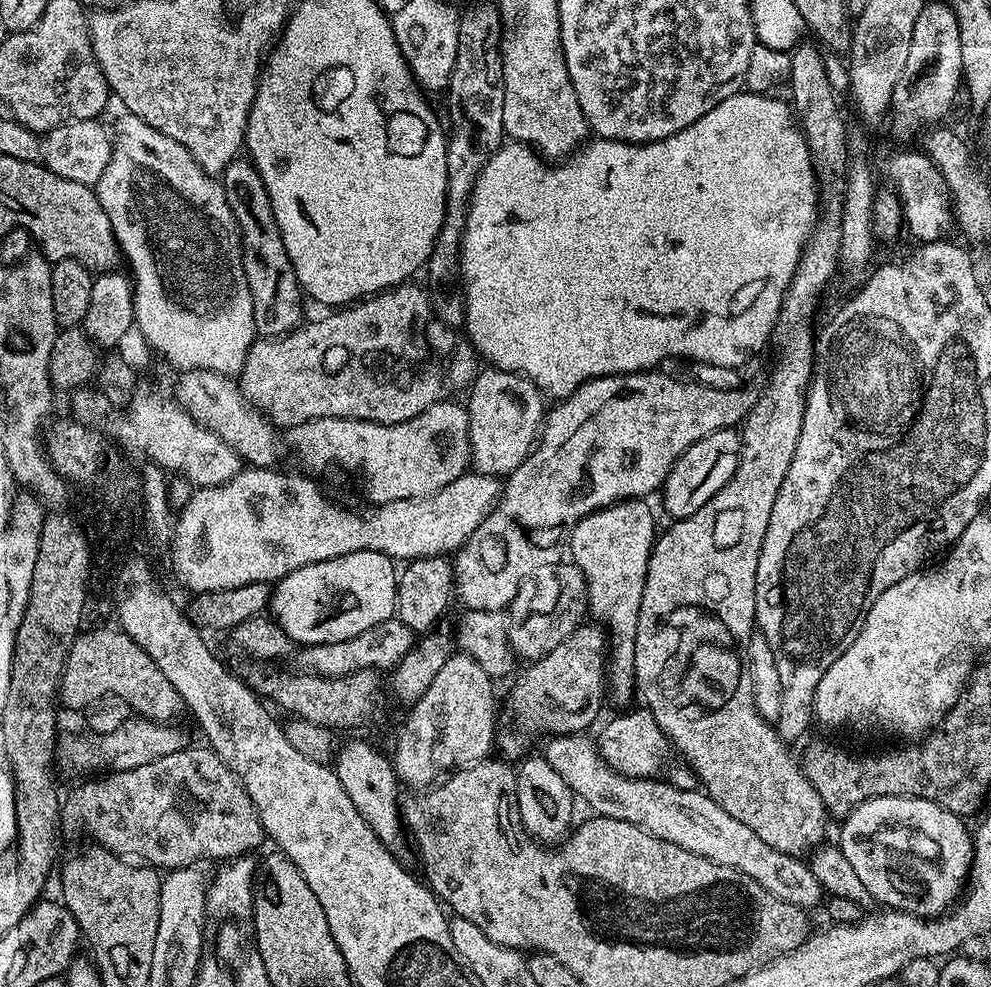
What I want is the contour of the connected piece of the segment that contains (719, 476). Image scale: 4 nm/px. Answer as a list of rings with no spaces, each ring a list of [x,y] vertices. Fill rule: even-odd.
[[[723,428],[694,442],[678,457],[662,485],[664,508],[672,515],[670,517],[673,521],[686,519],[700,510],[730,482],[739,466],[740,437],[739,431]]]

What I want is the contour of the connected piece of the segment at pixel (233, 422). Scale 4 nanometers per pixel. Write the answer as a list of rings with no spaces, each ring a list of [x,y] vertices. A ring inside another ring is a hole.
[[[190,368],[179,373],[180,381],[176,384],[176,392],[174,391],[174,399],[181,408],[185,408],[190,414],[190,418],[198,421],[203,428],[209,428],[214,434],[218,434],[218,438],[222,438],[222,442],[226,442],[226,446],[230,446],[240,455],[241,461],[245,465],[254,468],[272,468],[280,460],[280,444],[282,448],[282,440],[278,435],[277,429],[271,420],[259,412],[257,408],[252,407],[247,400],[240,394],[240,390],[235,379],[222,376],[218,372],[211,372],[209,368]]]

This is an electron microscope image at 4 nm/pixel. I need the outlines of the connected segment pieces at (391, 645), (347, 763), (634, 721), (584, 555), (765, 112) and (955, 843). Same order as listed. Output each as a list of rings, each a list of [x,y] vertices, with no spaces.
[[[399,618],[382,622],[378,626],[370,626],[370,630],[362,630],[362,634],[354,634],[354,638],[346,638],[342,642],[329,644],[310,644],[301,647],[295,653],[299,667],[305,672],[313,672],[326,678],[342,678],[354,674],[358,670],[395,669],[402,657],[412,649],[414,633]]]
[[[348,740],[339,745],[334,756],[334,771],[338,782],[342,782],[342,790],[350,794],[350,802],[354,802],[354,810],[362,814],[366,826],[374,830],[374,834],[392,852],[393,856],[403,857],[404,836],[406,840],[406,824],[400,820],[400,791],[402,785],[396,775],[391,759],[388,760],[376,748],[371,748],[364,740]]]
[[[624,710],[621,716],[616,716],[604,729],[598,737],[598,747],[600,756],[610,767],[616,772],[620,772],[624,776],[632,776],[638,779],[655,780],[659,778],[662,781],[668,781],[674,787],[695,789],[698,781],[695,772],[688,767],[687,763],[678,755],[675,748],[669,744],[664,736],[663,730],[658,726],[658,722],[652,717],[651,712],[641,710],[641,712],[628,712],[632,710]]]
[[[644,498],[622,500],[619,504],[611,504],[609,508],[597,508],[586,518],[582,518],[570,530],[566,544],[572,547],[571,563],[583,572],[587,588],[587,611],[593,621],[599,622],[610,637],[610,655],[606,660],[606,692],[616,704],[628,706],[632,700],[632,692],[637,691],[636,671],[634,670],[634,642],[640,603],[644,593],[644,583],[648,577],[648,563],[652,557],[652,546],[658,539],[656,516],[652,513],[649,501]]]
[[[741,90],[718,102],[714,110],[702,114],[698,122],[686,126],[679,136],[649,144],[592,138],[559,166],[545,162],[527,144],[501,144],[478,174],[478,182],[468,203],[464,246],[460,253],[464,327],[466,335],[472,339],[469,340],[471,347],[483,359],[485,356],[491,367],[525,376],[545,397],[553,396],[556,402],[574,395],[587,380],[646,372],[671,356],[685,356],[688,360],[713,364],[716,368],[736,368],[746,363],[764,343],[768,344],[773,339],[773,328],[784,295],[811,238],[821,207],[818,177],[812,169],[813,153],[808,150],[793,109],[785,101],[784,105],[772,98],[768,94]]]
[[[872,796],[869,800],[863,800],[853,812],[843,817],[841,824],[844,825],[840,828],[838,847],[842,850],[842,854],[846,854],[846,859],[850,861],[850,866],[854,866],[854,874],[858,874],[859,880],[862,881],[862,886],[866,886],[866,890],[870,890],[870,894],[876,899],[877,905],[883,906],[888,910],[899,910],[909,912],[915,916],[935,918],[945,911],[946,906],[955,905],[961,899],[962,889],[969,879],[972,867],[974,836],[970,828],[968,832],[967,826],[964,825],[967,823],[953,812],[948,812],[934,802],[923,800],[922,798],[914,798],[913,796]]]

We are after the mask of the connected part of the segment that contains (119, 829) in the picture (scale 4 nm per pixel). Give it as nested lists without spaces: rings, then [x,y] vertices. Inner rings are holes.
[[[185,746],[182,750],[178,750],[174,754],[166,754],[166,758],[158,758],[154,762],[146,762],[146,766],[134,766],[134,770],[122,770],[111,774],[101,775],[99,778],[88,778],[85,784],[80,784],[72,793],[69,794],[68,800],[63,801],[62,816],[68,819],[70,823],[80,823],[90,835],[93,836],[95,843],[99,847],[105,848],[107,852],[113,852],[115,856],[119,856],[128,862],[139,862],[145,866],[151,866],[157,870],[169,870],[178,867],[184,867],[188,863],[194,862],[196,859],[207,857],[213,862],[227,862],[237,856],[243,856],[254,852],[254,848],[260,843],[265,843],[266,833],[262,822],[258,818],[258,810],[254,806],[254,802],[250,798],[250,794],[246,794],[246,790],[242,786],[242,782],[236,777],[232,771],[226,766],[226,762],[222,762],[222,758],[218,758],[218,754],[207,746],[201,748],[192,748],[193,746]]]

